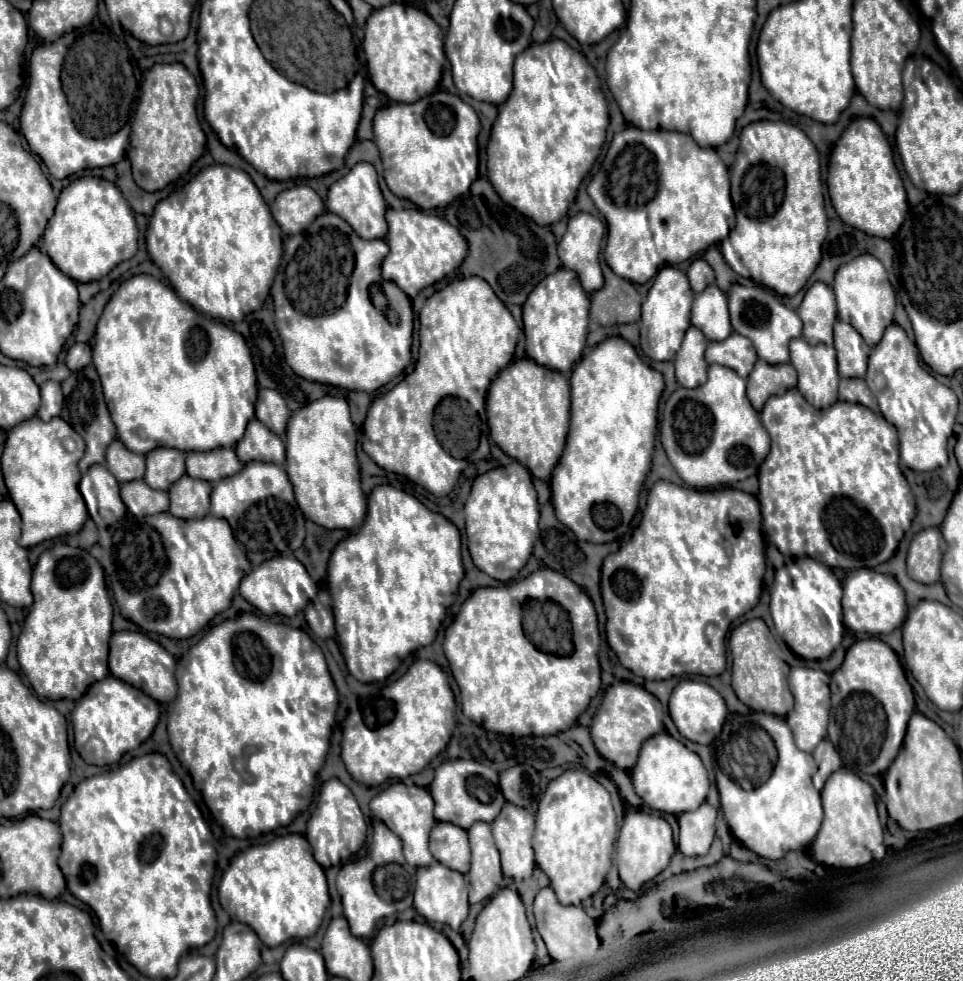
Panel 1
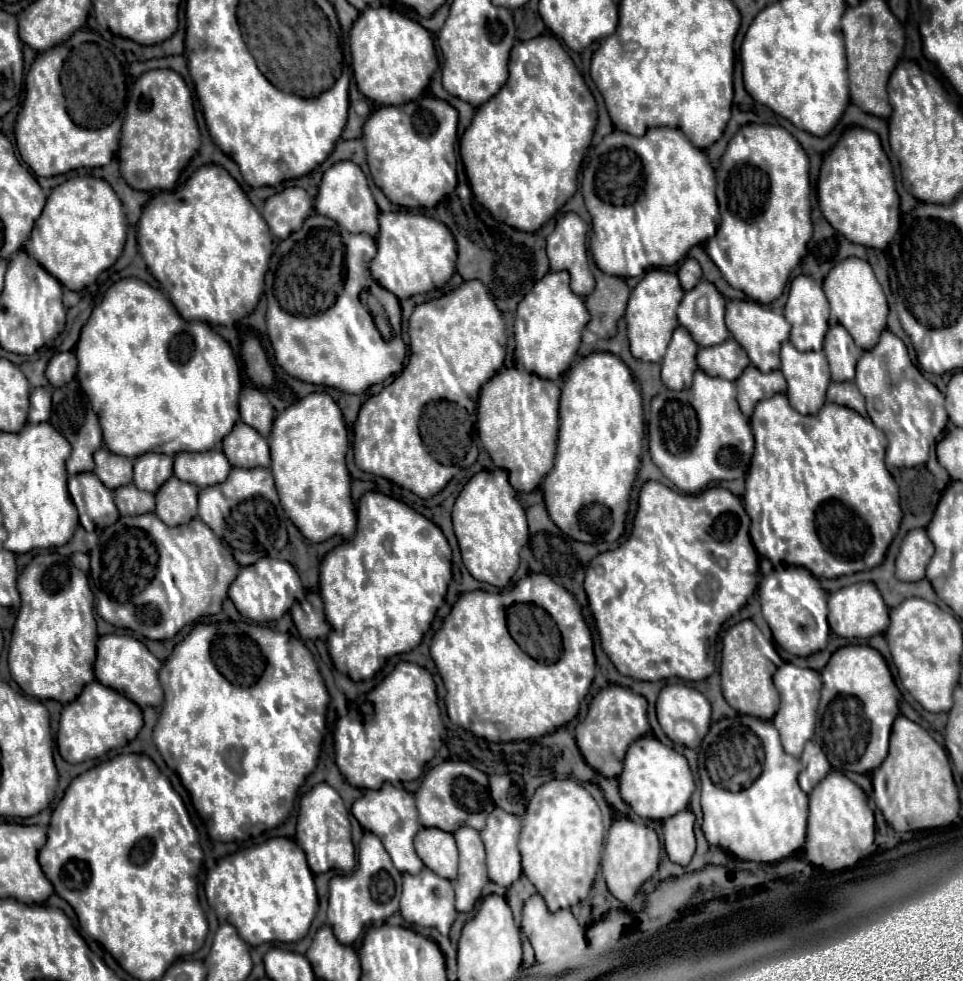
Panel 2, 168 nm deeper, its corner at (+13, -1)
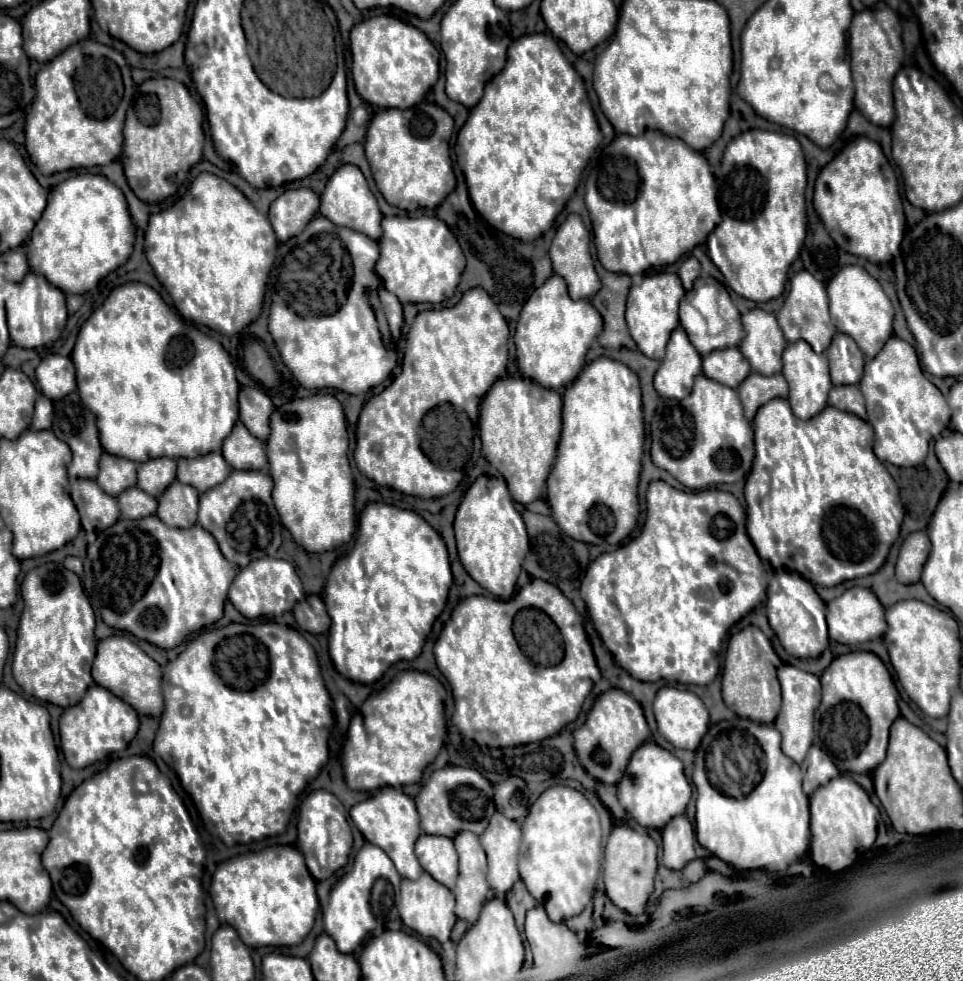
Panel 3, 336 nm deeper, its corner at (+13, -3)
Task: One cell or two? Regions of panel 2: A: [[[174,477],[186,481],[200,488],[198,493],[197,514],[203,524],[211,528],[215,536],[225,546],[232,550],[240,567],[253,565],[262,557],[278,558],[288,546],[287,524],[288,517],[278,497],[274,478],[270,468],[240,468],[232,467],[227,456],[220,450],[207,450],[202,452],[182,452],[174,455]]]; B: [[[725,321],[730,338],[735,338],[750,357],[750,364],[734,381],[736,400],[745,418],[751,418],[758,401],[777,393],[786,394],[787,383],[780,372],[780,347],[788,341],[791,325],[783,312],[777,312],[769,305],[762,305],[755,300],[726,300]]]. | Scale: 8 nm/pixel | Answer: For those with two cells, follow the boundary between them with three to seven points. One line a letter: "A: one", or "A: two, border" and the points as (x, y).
A: two, border (232, 467), (224, 481), (200, 488)
B: two, border (750, 364), (763, 372), (779, 369)

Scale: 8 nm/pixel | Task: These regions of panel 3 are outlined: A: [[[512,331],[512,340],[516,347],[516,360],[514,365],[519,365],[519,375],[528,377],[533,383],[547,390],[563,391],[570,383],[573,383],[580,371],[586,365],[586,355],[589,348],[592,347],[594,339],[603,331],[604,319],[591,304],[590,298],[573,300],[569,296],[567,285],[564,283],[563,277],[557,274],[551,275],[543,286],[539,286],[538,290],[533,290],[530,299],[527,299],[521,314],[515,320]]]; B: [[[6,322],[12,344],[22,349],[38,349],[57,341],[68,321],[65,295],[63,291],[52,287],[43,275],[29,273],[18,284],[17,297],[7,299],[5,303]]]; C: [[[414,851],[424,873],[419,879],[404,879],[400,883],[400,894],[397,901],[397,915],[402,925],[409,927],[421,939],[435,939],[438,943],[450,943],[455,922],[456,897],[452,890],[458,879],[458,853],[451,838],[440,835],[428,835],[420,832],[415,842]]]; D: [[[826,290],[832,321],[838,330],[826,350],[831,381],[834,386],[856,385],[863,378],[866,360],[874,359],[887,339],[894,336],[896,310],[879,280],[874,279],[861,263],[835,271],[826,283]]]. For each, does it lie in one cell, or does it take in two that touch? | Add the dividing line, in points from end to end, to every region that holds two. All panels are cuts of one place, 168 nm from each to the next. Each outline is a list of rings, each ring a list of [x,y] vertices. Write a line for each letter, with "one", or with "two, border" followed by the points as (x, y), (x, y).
A: one
B: one
C: two, border (424, 872), (427, 872), (451, 890)
D: two, border (838, 332), (847, 334), (866, 359)

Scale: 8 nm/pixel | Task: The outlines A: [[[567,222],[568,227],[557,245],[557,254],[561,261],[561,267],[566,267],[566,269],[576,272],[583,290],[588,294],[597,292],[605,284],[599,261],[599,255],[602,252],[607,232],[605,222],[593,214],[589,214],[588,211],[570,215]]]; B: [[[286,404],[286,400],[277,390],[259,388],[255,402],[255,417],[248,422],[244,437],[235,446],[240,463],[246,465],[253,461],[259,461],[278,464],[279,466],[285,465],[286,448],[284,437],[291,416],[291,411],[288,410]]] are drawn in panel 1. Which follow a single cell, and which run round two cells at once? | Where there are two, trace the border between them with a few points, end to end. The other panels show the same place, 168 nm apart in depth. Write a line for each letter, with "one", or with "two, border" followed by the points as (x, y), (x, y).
A: one
B: two, border (254, 417), (269, 428), (283, 438)

